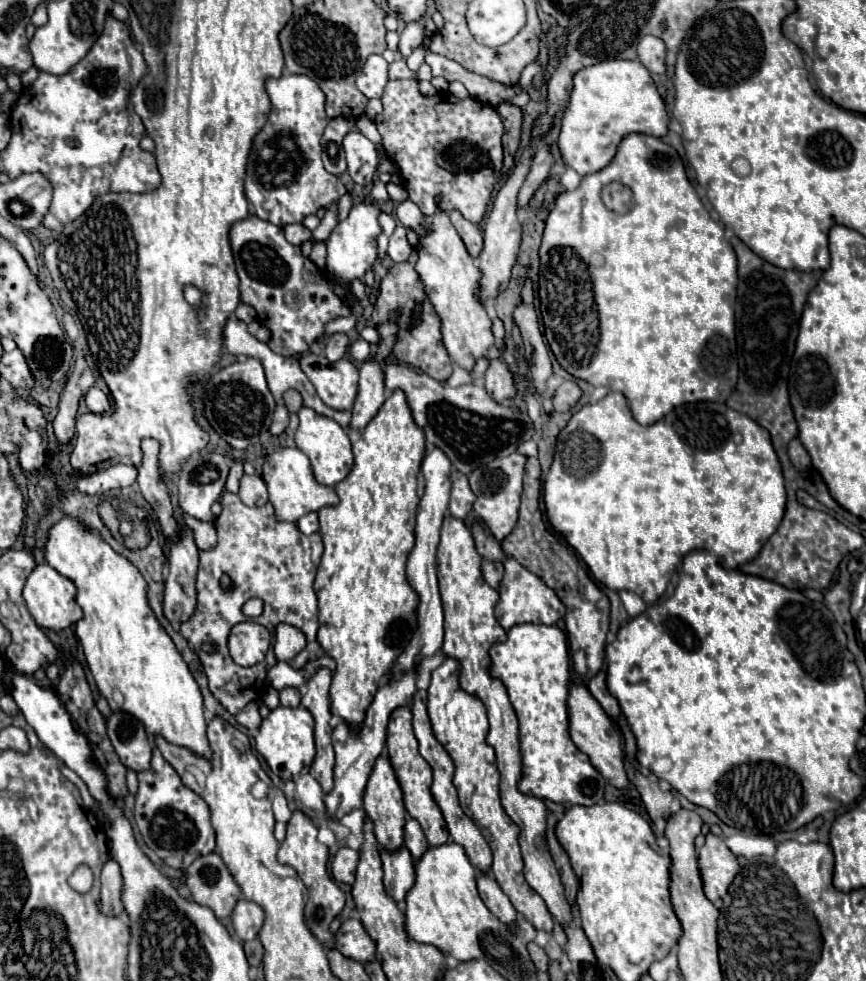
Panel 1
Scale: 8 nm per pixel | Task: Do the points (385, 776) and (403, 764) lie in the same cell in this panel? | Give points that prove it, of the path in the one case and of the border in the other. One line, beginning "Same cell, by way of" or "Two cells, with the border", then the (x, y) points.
Two cells, with the border (385, 752), (389, 756), (389, 759), (391, 760), (393, 769), (395, 770), (395, 775), (397, 776), (397, 781), (401, 786), (403, 801), (408, 816)

